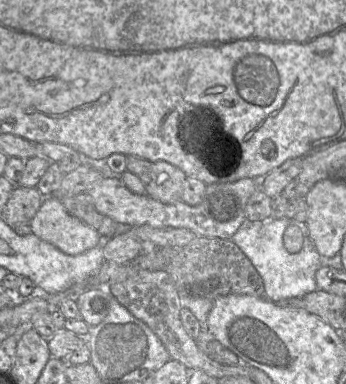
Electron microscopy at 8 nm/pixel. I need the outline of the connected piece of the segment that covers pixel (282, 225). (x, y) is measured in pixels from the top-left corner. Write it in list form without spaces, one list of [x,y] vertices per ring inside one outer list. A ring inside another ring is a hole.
[[[270,218],[262,221],[245,220],[231,240],[249,258],[264,283],[264,297],[273,302],[293,297],[303,297],[316,291],[316,271],[324,265],[324,259],[310,238],[306,222],[294,218]],[[290,224],[298,226],[303,234],[303,246],[298,253],[290,253],[283,244],[283,235]]]

